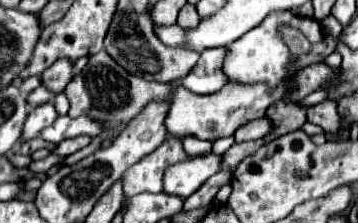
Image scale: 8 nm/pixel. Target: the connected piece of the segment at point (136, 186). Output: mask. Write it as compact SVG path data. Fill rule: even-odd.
M167 138L163 146L143 156L135 166L131 166L123 174L123 190L125 196L135 196L141 192L161 192L163 190L163 174L169 166L187 162L191 156L183 150L179 138Z

